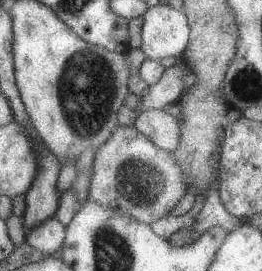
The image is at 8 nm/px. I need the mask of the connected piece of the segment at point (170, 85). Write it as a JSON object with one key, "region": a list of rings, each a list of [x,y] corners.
{"region":[[[181,58],[174,62],[173,66],[167,67],[160,79],[140,98],[141,104],[136,111],[140,113],[142,110],[162,108],[168,103],[177,104],[178,97],[186,89],[182,80],[188,71],[189,67]]]}

